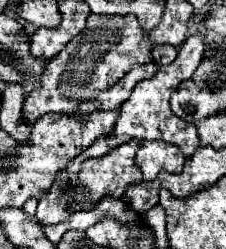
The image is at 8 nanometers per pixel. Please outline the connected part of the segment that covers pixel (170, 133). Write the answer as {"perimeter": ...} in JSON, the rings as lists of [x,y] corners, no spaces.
{"perimeter":[[[196,33],[196,35],[188,37],[188,39],[182,43],[176,59],[174,59],[170,65],[160,67],[160,71],[158,71],[154,77],[150,77],[150,79],[146,79],[146,81],[140,81],[140,83],[132,89],[130,97],[124,101],[124,105],[122,105],[122,109],[120,109],[120,117],[118,117],[118,121],[116,121],[114,133],[112,133],[110,137],[98,139],[90,149],[86,149],[86,153],[82,153],[82,157],[84,157],[84,159],[88,159],[88,157],[104,157],[104,155],[108,155],[112,149],[120,147],[122,143],[126,143],[126,141],[130,141],[130,139],[136,139],[136,141],[160,139],[160,141],[166,141],[166,143],[176,145],[176,147],[184,153],[186,159],[192,157],[192,155],[196,153],[196,149],[200,147],[198,131],[196,131],[196,127],[190,125],[188,121],[178,121],[178,117],[172,113],[168,101],[170,101],[172,91],[174,91],[182,81],[186,81],[186,79],[192,77],[192,73],[196,71],[196,67],[198,67],[200,61],[204,59],[204,51],[206,51],[206,37],[204,37],[204,35]]]}

